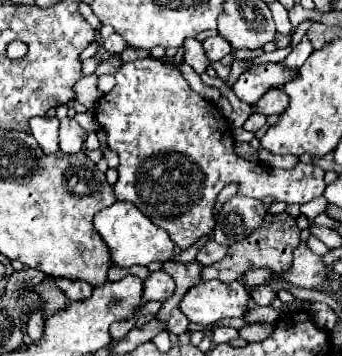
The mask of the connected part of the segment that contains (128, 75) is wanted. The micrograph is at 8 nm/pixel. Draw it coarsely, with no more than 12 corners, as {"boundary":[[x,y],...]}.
{"boundary":[[127,62],[95,106],[115,196],[187,250],[239,194],[305,204],[323,170],[263,170],[177,66]]}

